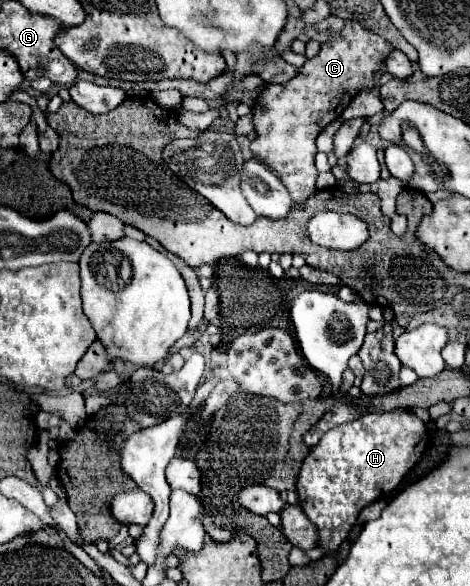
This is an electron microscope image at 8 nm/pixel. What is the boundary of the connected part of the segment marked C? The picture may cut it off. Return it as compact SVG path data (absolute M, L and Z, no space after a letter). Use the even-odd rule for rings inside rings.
M347 21L337 37L321 43L321 51L305 61L293 79L279 85L269 83L259 91L259 97L253 103L257 137L251 141L251 151L267 161L267 165L281 177L295 203L303 203L315 193L317 169L313 159L317 153L317 135L331 121L341 117L361 89L375 85L375 73L391 51L393 45L383 37L367 31L355 21Z

